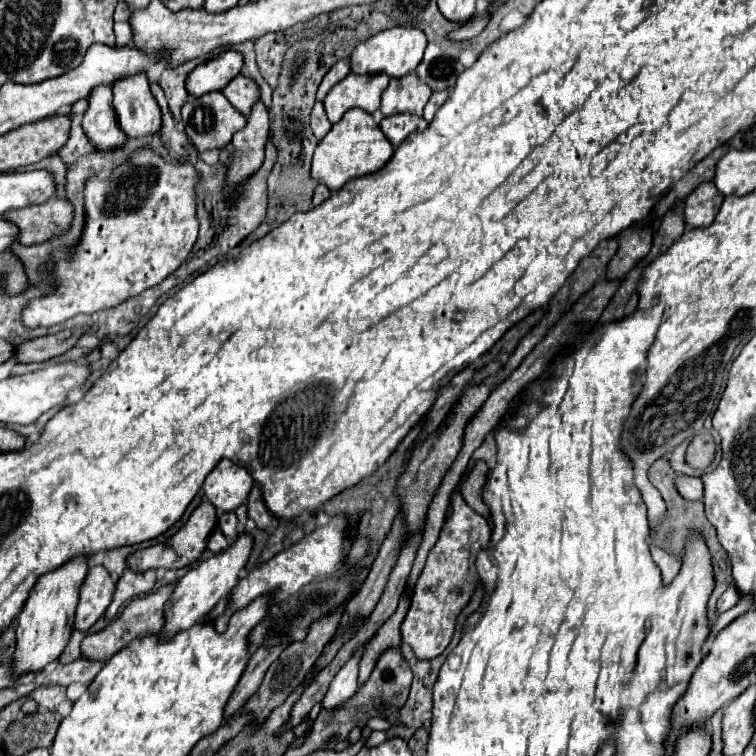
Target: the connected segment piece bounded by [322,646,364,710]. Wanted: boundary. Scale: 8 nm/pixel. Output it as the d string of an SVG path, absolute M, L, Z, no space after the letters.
M364 646L340 668L340 672L334 676L324 700L322 700L322 706L326 710L330 708L336 708L340 706L342 702L346 702L350 696L354 696L354 692L358 690L358 684L356 684L356 678L358 678L358 660L364 652Z

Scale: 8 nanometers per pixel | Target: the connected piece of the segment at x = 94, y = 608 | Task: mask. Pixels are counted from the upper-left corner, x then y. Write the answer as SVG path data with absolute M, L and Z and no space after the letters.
M92 566L80 588L80 602L76 608L74 628L88 630L104 614L114 594L114 582L104 566Z

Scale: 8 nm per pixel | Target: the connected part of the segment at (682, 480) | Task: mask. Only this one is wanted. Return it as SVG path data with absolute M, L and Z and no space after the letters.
M678 476L676 488L686 500L702 500L702 480L700 478Z

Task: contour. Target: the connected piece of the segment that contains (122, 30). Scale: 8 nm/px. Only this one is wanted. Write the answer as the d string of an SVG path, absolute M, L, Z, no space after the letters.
M116 22L114 32L116 32L116 46L126 46L132 40L132 28L128 22Z

